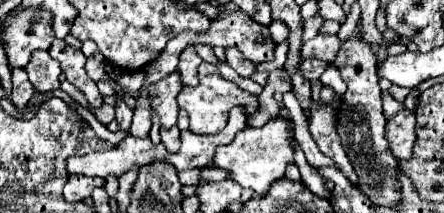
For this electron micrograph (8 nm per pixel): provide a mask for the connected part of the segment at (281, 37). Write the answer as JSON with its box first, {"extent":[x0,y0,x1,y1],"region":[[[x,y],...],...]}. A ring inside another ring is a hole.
{"extent":[269,19,289,43],"region":[[[277,19],[277,21],[273,21],[271,25],[269,25],[269,29],[271,29],[271,35],[273,35],[273,41],[275,43],[281,43],[281,41],[285,41],[287,39],[287,35],[289,35],[289,29]]]}

